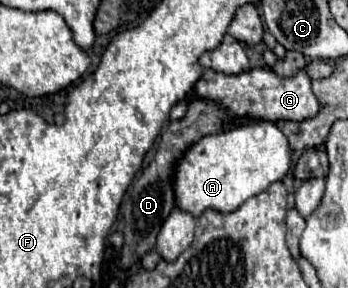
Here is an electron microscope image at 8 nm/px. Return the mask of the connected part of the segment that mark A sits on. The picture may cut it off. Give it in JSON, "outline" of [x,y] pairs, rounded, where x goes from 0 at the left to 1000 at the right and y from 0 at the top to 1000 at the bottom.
{"outline":[[[727,420],[710,434],[670,441],[629,469],[583,476],[572,503],[555,503],[537,524],[537,545],[514,559],[514,601],[503,601],[503,698],[514,698],[509,712],[514,726],[532,726],[560,753],[572,753],[583,726],[629,726],[635,740],[664,740],[716,684],[756,670],[779,635],[813,628],[836,587],[842,587],[842,524],[807,448],[779,420]]]}

